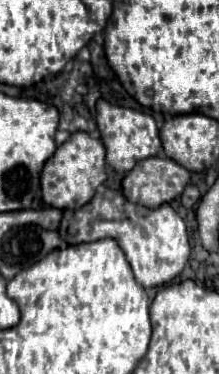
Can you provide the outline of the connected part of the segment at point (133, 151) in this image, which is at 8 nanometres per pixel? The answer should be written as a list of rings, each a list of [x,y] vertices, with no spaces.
[[[105,99],[97,101],[97,127],[101,131],[101,141],[107,149],[107,163],[117,173],[127,173],[141,159],[155,157],[161,153],[161,139],[157,123],[151,115],[119,105],[111,105]]]

